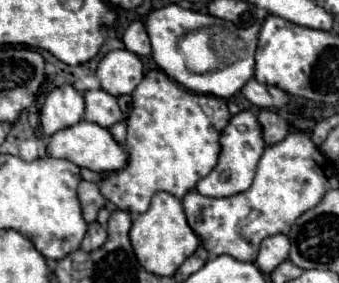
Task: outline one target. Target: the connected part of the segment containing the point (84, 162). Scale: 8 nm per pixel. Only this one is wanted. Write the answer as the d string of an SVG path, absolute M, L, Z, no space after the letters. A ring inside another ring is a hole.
M79 121L77 125L73 127L67 127L59 133L55 133L51 139L49 139L49 145L47 145L47 153L51 157L59 157L59 159L67 159L79 167L87 167L91 171L119 171L127 165L127 153L125 149L113 139L113 135L109 133L109 129L101 127L101 125L95 125L95 123L89 123L89 121Z

